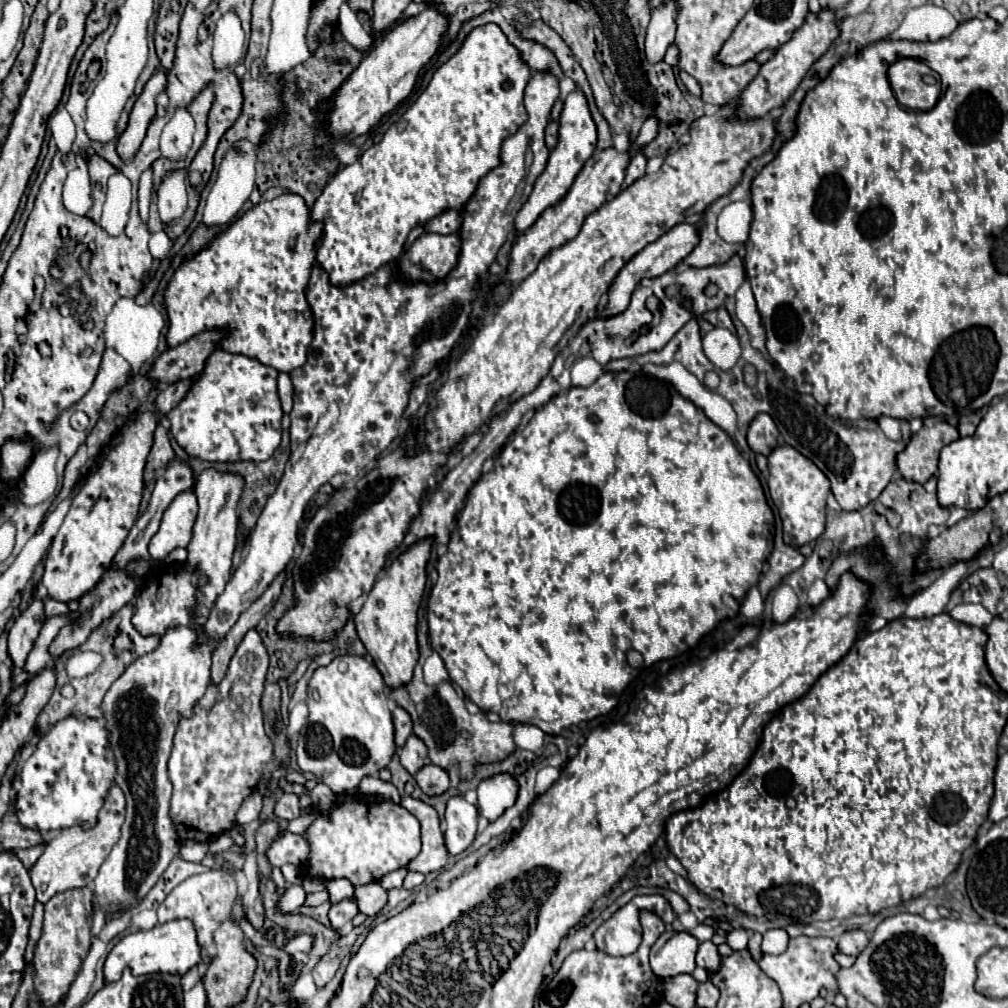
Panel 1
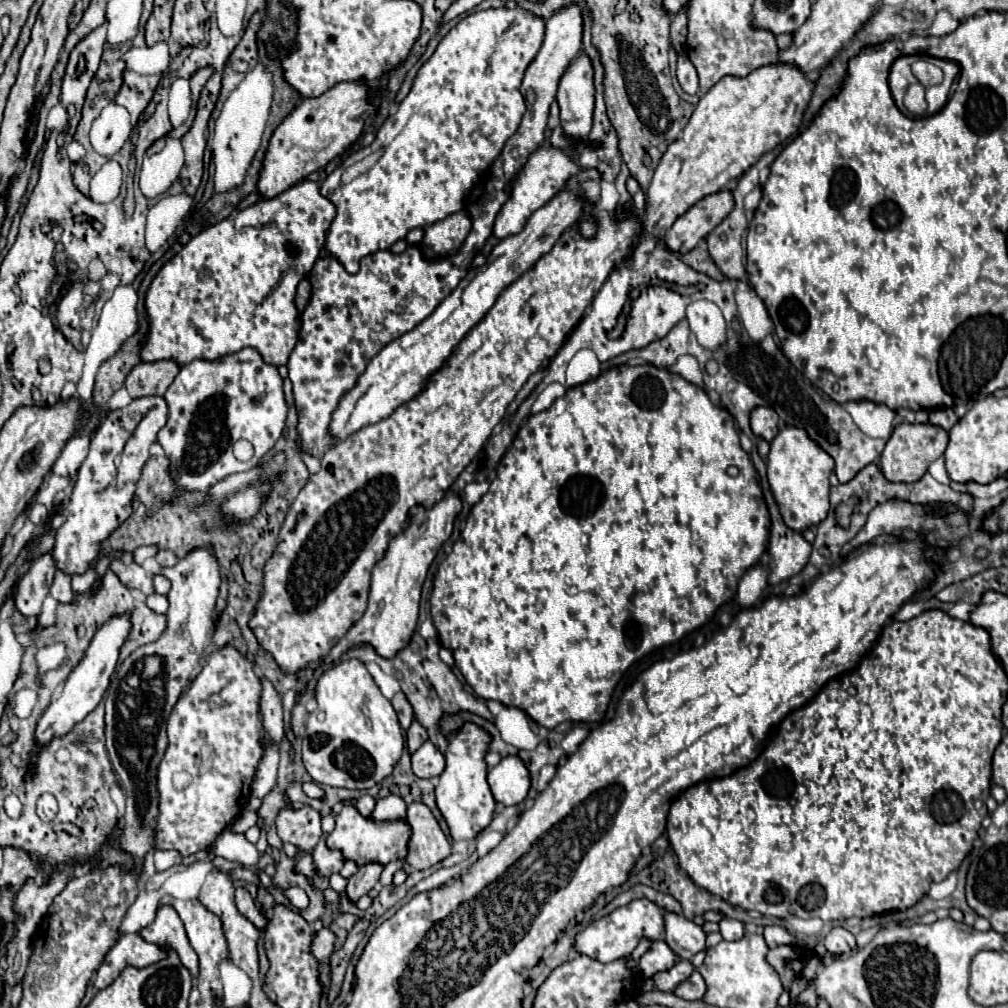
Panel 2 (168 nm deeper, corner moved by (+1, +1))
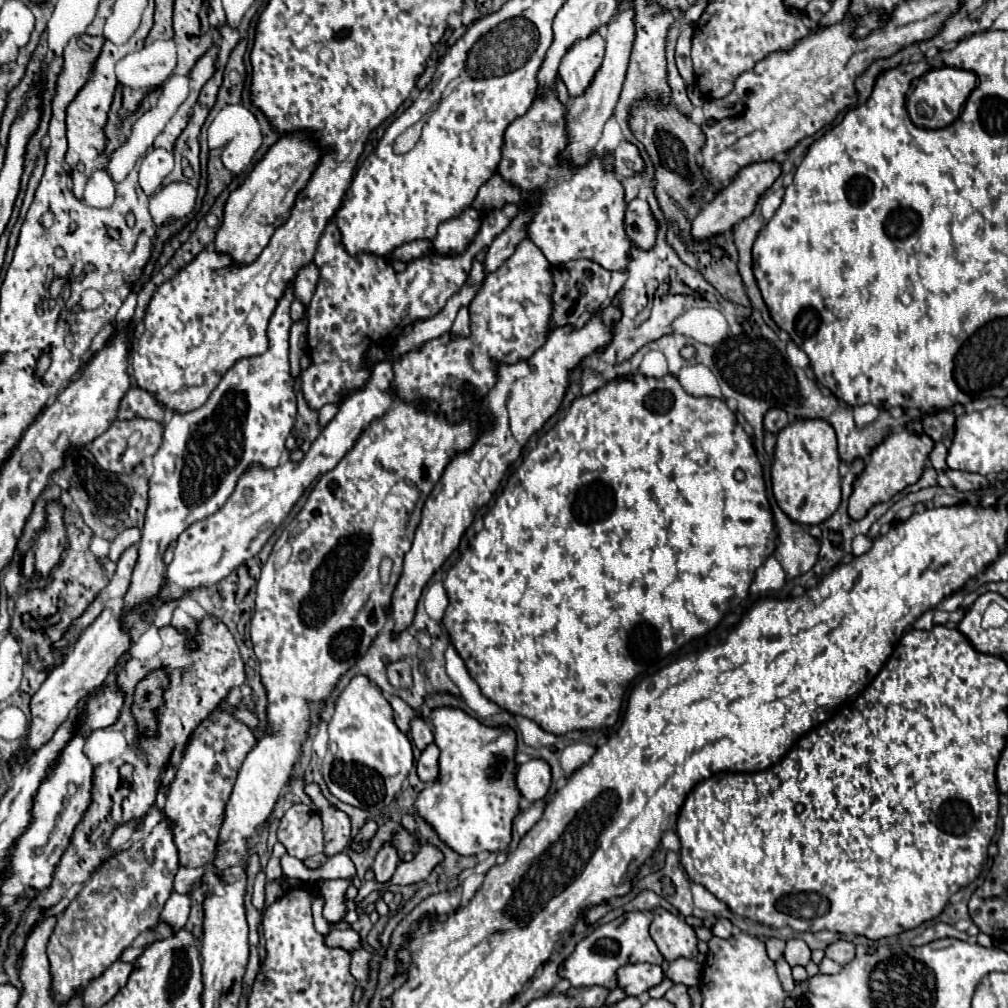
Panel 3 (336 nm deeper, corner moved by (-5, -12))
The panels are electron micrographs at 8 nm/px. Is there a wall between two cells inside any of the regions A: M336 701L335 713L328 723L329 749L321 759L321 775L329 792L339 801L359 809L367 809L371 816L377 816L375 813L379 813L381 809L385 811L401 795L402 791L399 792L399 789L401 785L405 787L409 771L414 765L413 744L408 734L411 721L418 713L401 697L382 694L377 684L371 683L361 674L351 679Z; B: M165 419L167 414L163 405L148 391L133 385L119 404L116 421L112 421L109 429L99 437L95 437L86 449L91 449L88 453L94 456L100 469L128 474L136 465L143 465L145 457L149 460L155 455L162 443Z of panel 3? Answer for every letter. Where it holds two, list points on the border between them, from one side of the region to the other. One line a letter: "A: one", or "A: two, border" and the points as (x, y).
A: two, border (389, 697), (388, 702), (392, 709), (394, 723), (402, 732), (407, 734)
B: two, border (116, 419), (142, 417), (159, 420), (162, 423)

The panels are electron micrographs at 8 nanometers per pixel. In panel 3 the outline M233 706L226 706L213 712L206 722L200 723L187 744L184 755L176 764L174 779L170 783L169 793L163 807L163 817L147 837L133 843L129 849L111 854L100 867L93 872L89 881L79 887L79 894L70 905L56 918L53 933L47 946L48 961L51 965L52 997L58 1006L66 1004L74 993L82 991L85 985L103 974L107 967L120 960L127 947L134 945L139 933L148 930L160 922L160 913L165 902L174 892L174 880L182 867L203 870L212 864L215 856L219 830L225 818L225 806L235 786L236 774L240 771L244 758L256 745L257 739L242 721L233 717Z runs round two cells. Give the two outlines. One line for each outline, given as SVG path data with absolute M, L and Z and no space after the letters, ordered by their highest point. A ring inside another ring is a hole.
M226 706L213 712L206 722L200 723L193 732L187 744L184 755L176 764L174 779L170 783L169 793L163 807L163 816L172 822L172 837L179 853L179 862L182 867L192 867L203 870L212 864L215 856L219 830L225 818L225 806L235 786L236 774L240 771L244 758L256 745L257 739L242 721L233 717L233 706Z
M163 816L147 837L133 843L129 849L111 854L93 872L89 881L79 887L79 894L56 918L47 946L52 975L52 997L58 1006L66 1004L66 1001L74 997L75 992L82 991L89 981L95 980L107 967L120 960L121 953L134 945L133 939L139 933L147 934L148 930L160 922L160 913L165 902L171 892L174 892L174 880L179 868L179 853L172 837L172 822Z

